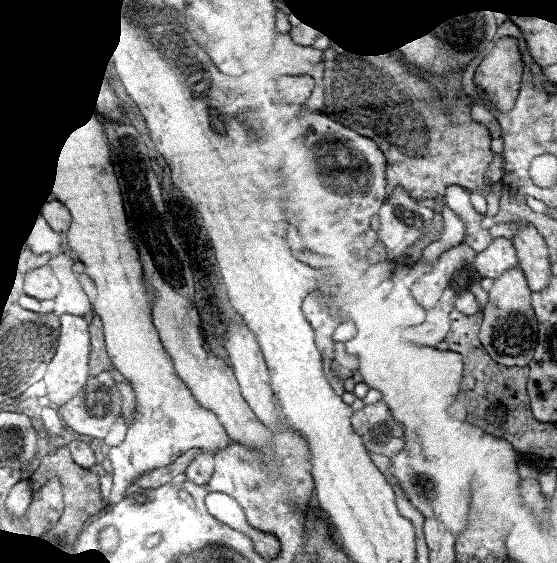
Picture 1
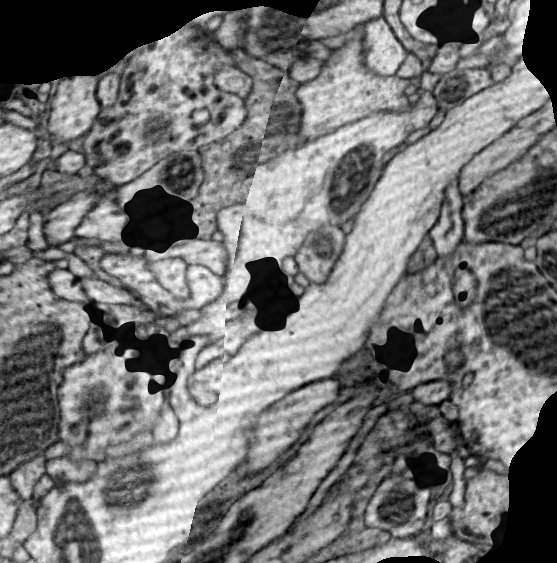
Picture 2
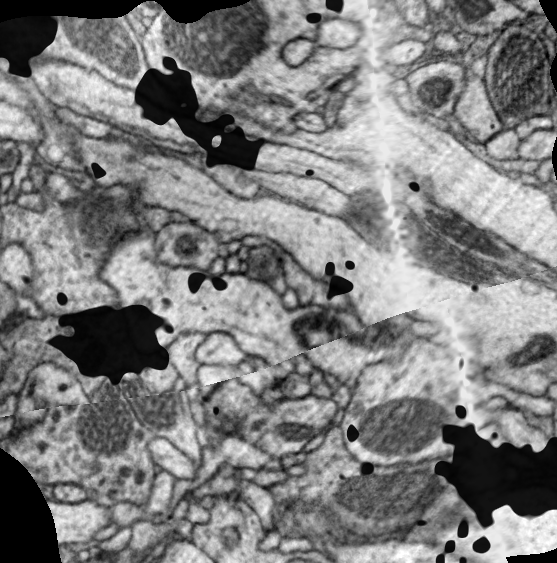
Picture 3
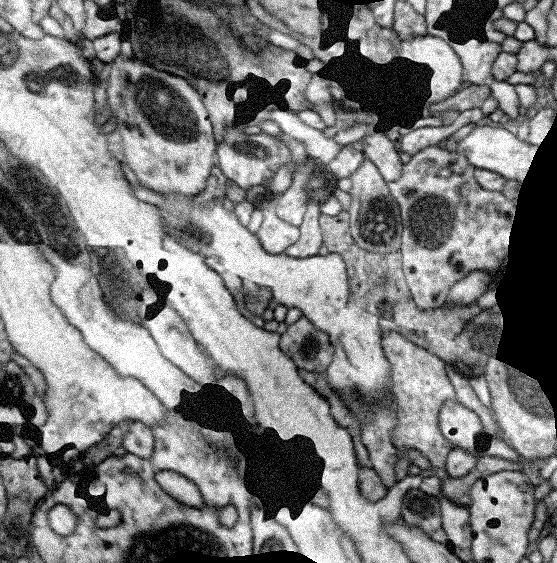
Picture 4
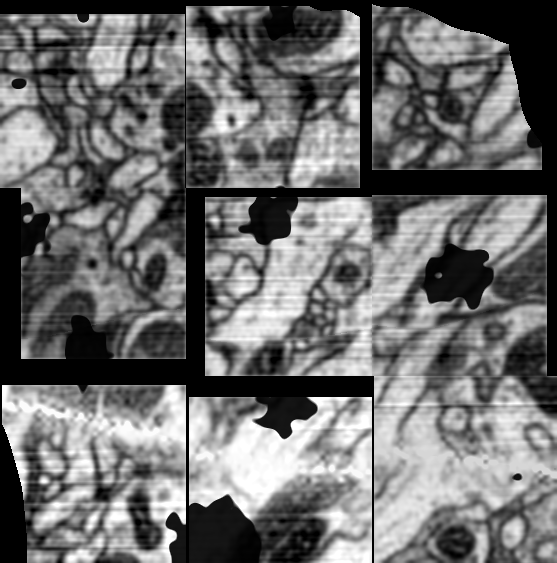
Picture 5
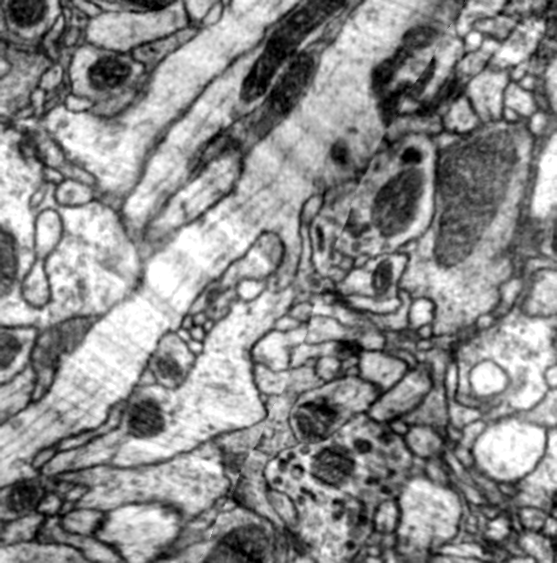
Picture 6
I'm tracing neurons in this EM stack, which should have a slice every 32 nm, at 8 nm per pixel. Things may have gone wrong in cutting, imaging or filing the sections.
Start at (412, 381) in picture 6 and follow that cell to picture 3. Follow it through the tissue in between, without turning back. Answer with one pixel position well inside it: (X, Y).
(163, 451)

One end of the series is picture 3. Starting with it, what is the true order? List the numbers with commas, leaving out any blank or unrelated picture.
3, 5, 4, 1, 6, 2

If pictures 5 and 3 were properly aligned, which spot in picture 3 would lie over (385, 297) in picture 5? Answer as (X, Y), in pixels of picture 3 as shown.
(186, 173)

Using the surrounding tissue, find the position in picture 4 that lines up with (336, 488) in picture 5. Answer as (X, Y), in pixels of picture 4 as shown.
(103, 279)

